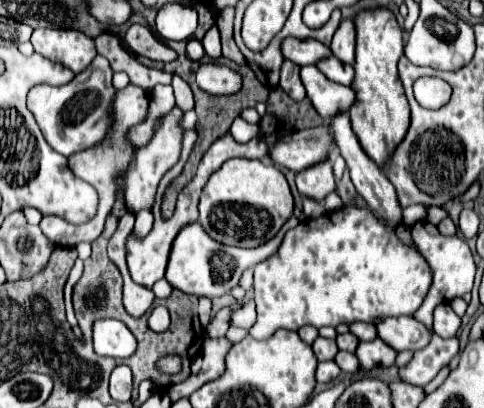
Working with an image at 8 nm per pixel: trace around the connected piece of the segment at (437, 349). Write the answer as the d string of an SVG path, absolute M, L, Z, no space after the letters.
M432 336L430 344L414 354L408 366L400 368L400 376L404 382L414 386L426 386L448 362L458 354L460 340L458 338L440 338Z

